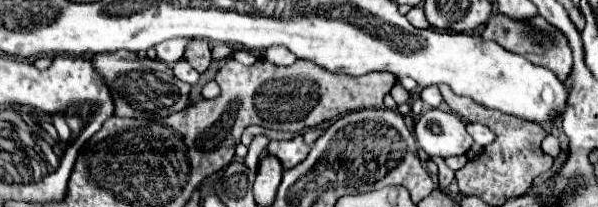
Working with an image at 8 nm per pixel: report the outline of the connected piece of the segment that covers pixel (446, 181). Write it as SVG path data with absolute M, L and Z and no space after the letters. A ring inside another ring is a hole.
M434 157L434 163L438 165L438 179L440 179L440 187L442 187L442 189L446 189L446 187L450 185L450 181L454 179L454 171L452 171L450 167L446 167L444 159L440 159L440 157Z

